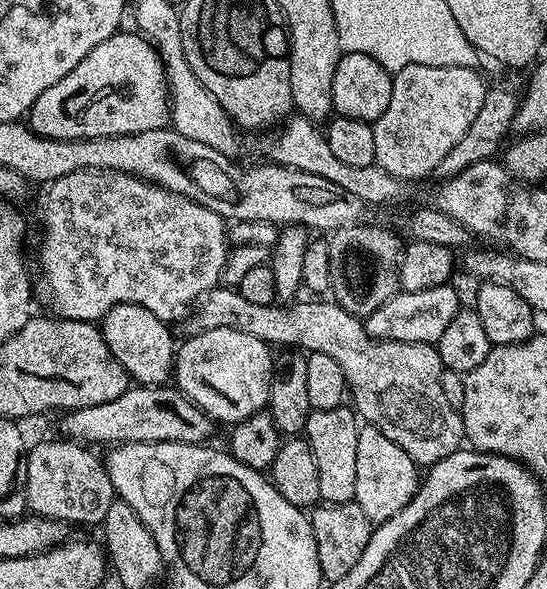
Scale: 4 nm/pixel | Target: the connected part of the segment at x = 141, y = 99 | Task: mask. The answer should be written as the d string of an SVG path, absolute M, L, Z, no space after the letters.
M123 29L109 36L105 41L101 41L101 45L97 45L97 49L93 49L87 54L72 71L65 73L65 77L61 77L61 81L57 81L57 85L49 85L49 89L45 89L45 93L41 93L41 97L37 97L37 101L29 112L29 126L35 134L46 139L96 139L97 137L117 137L118 135L132 135L133 133L149 133L149 129L161 129L168 126L170 117L171 104L169 102L167 74L163 68L163 59L159 56L159 50L148 39L144 39L142 35L138 33L130 35L126 29Z

